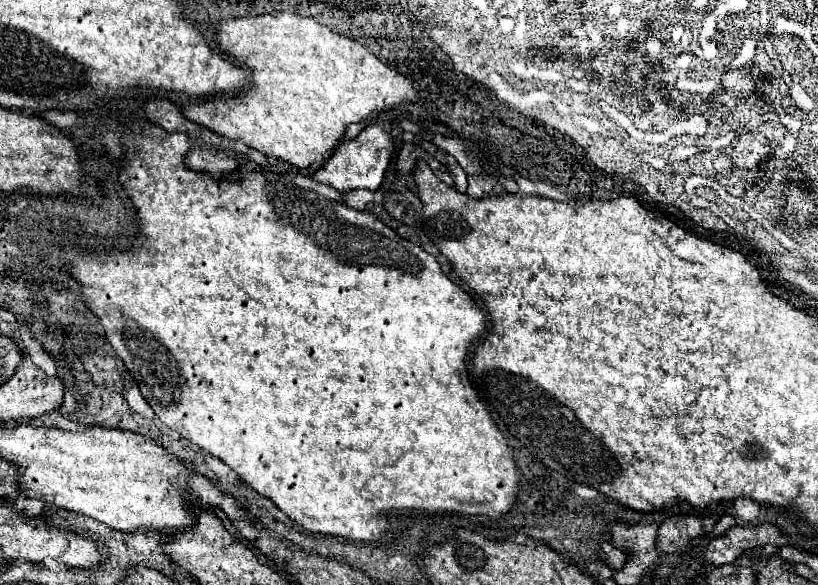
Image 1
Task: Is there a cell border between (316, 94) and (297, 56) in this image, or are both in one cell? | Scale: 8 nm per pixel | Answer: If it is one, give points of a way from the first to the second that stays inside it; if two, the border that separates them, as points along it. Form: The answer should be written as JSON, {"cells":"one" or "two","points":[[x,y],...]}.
{"cells":"one","points":[[313,69]]}

